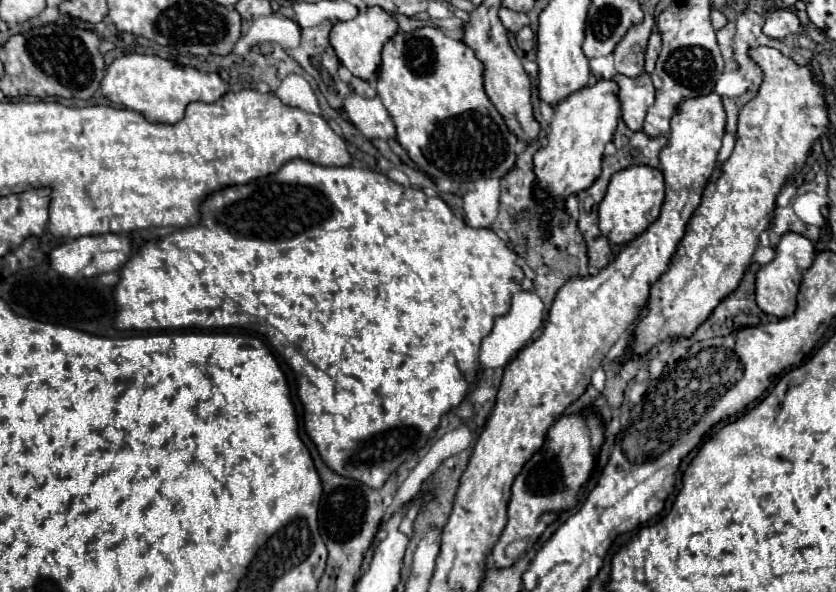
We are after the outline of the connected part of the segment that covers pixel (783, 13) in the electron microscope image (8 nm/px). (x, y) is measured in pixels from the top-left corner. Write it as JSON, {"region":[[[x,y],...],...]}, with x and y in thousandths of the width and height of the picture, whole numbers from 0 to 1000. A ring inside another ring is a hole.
{"region":[[[928,15],[916,25],[916,35],[911,42],[911,56],[923,66],[938,66],[943,59],[952,59],[959,52],[957,32],[945,15]]]}

